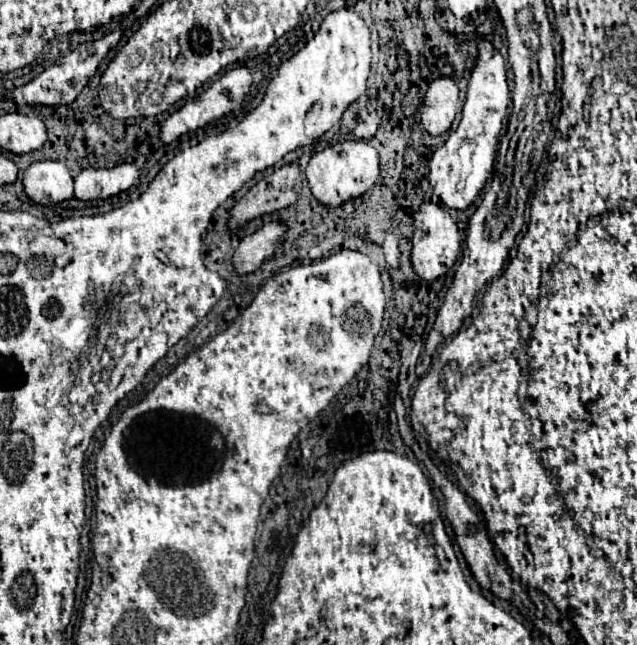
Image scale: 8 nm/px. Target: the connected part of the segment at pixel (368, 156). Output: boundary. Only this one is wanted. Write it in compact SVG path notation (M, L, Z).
M346 140L334 146L328 146L310 158L306 168L306 178L312 194L316 196L318 202L326 206L340 206L352 198L362 196L366 190L374 186L378 174L380 174L378 152L364 140Z

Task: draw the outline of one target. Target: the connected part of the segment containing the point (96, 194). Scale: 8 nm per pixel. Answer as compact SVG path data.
M128 162L114 168L86 168L74 180L74 196L78 200L110 198L138 182L138 168Z

